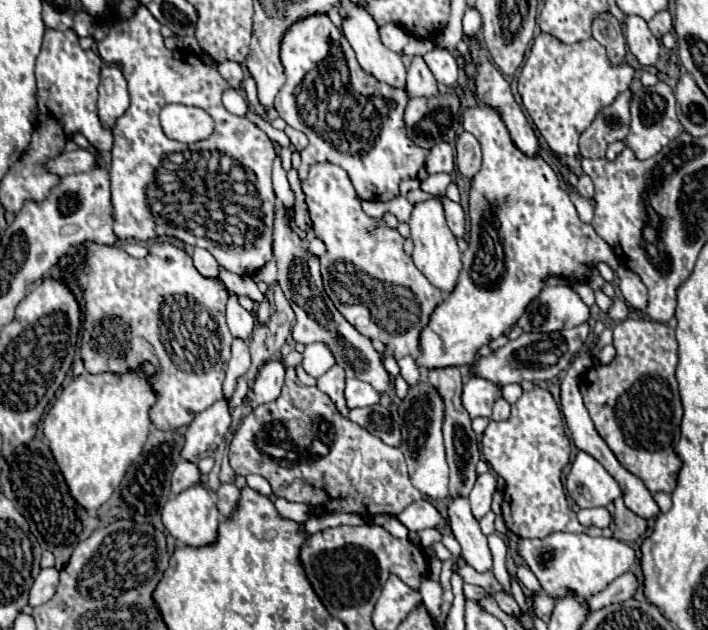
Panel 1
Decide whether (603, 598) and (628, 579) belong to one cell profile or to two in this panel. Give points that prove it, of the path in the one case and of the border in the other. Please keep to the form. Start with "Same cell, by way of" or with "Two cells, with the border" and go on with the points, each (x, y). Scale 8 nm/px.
Same cell, by way of (615, 586)

